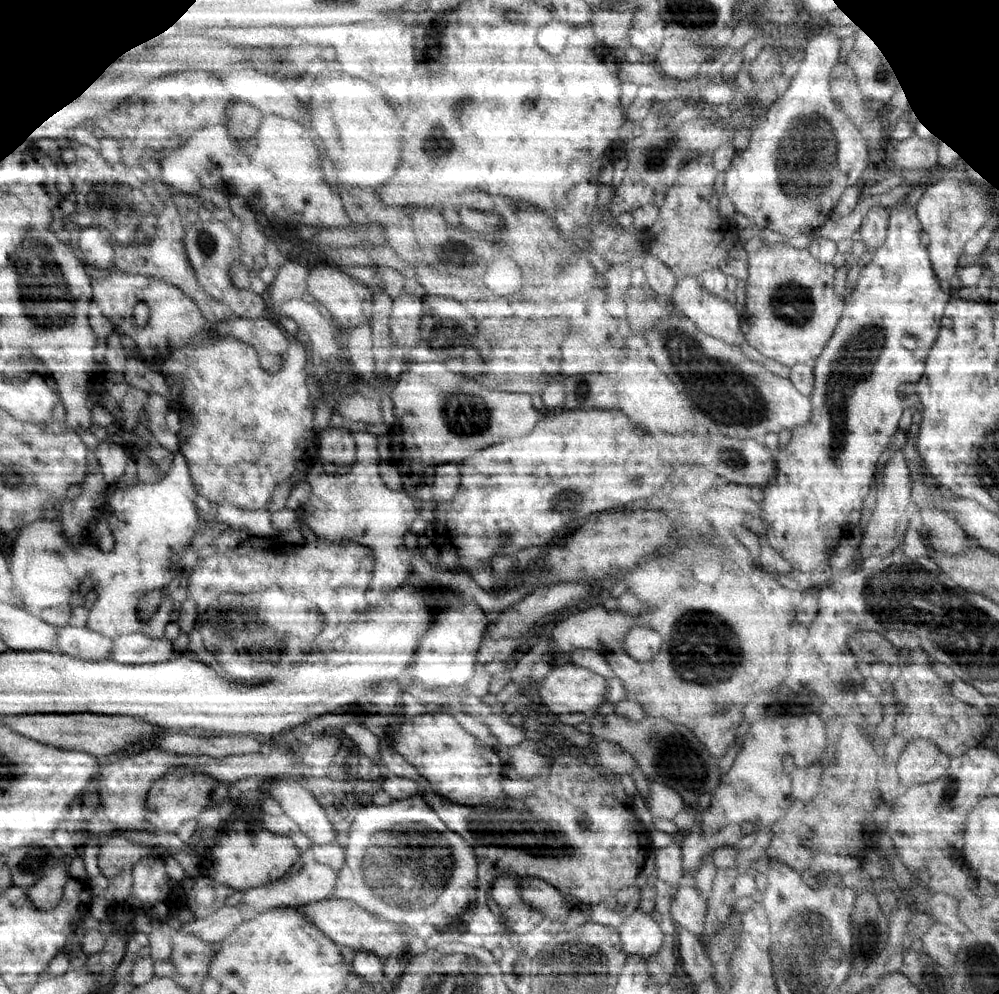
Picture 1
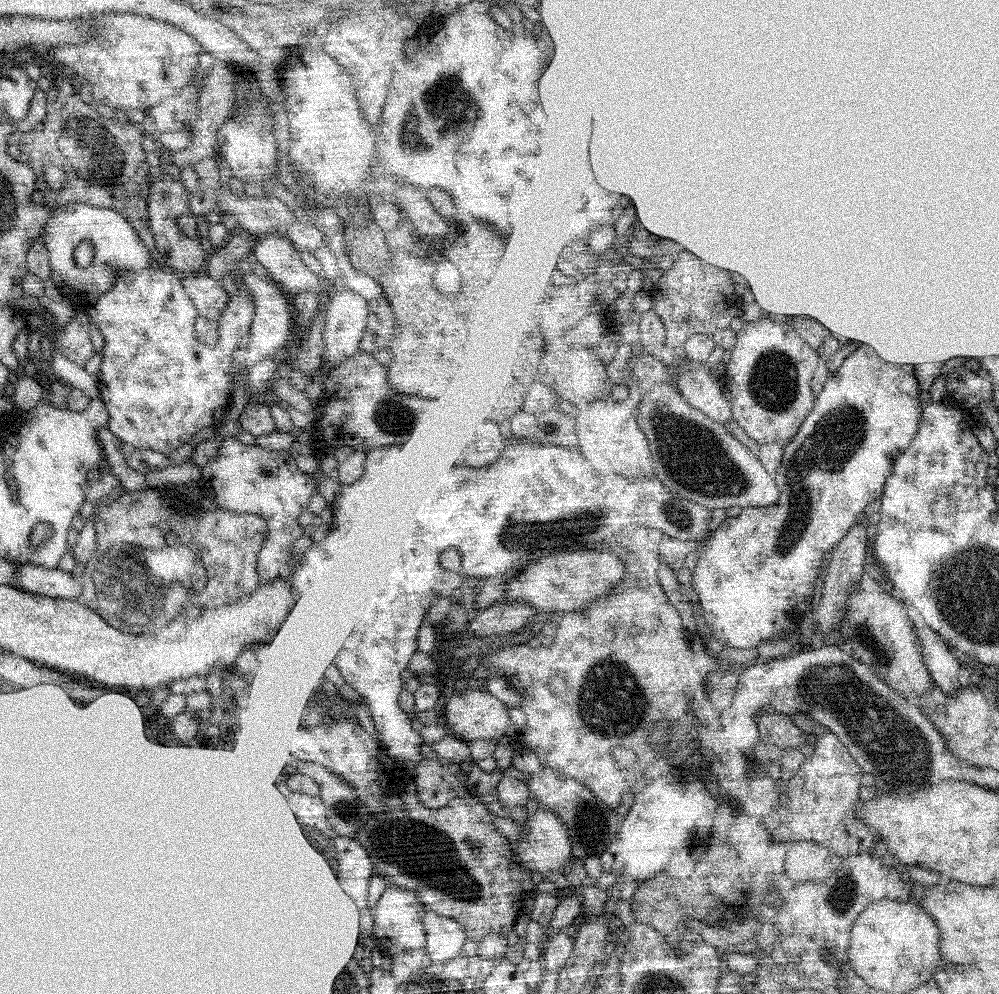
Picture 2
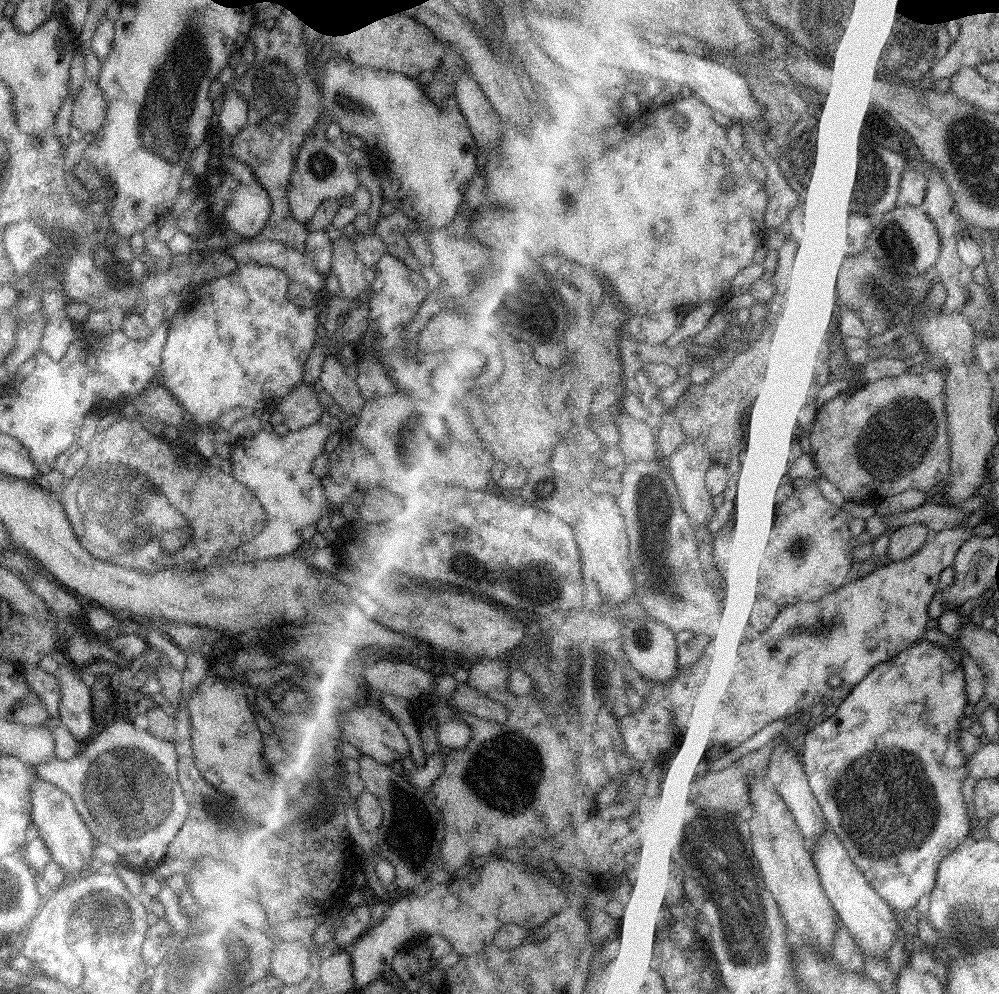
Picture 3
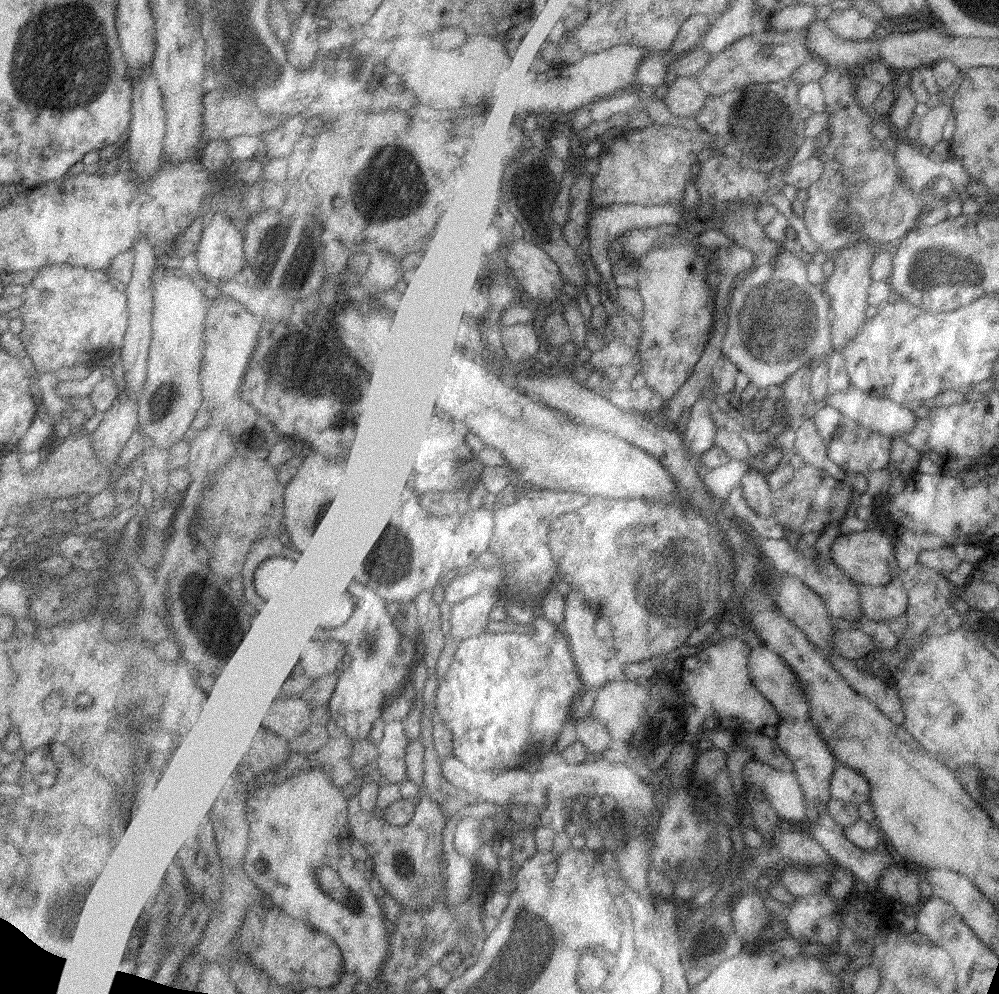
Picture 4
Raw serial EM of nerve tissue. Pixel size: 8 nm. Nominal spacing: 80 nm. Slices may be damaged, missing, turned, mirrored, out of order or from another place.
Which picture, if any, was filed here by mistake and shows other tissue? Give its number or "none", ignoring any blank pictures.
none

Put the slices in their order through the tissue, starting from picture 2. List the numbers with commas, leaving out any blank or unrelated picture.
2, 1, 3, 4

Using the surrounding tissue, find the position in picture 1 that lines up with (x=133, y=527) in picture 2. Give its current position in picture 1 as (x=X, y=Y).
(x=237, y=578)

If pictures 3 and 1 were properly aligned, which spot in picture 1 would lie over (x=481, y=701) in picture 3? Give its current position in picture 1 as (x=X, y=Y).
(x=647, y=603)

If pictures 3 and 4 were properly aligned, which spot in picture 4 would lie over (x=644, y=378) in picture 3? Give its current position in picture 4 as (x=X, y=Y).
(x=124, y=509)

